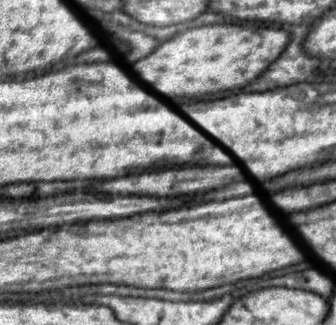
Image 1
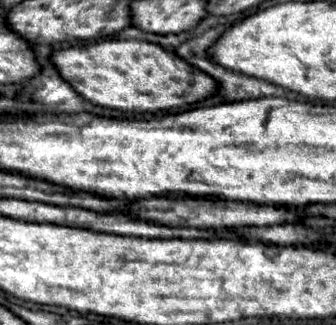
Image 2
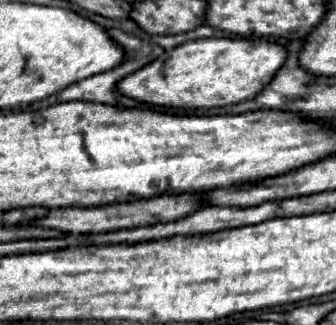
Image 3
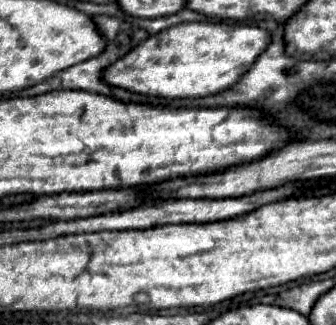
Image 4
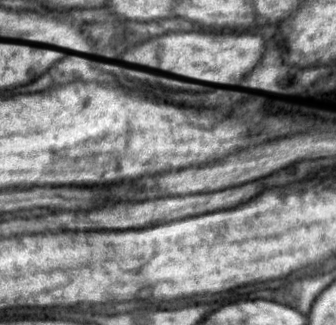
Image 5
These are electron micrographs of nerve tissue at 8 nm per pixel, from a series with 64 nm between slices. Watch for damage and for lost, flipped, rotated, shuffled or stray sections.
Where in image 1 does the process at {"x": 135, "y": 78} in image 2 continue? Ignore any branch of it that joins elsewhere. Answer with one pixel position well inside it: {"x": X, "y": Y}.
{"x": 213, "y": 59}

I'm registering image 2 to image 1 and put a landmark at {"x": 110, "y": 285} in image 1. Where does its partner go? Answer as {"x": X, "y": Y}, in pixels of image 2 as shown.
{"x": 247, "y": 315}

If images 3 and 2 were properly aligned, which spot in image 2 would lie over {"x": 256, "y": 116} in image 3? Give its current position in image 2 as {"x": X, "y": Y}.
{"x": 95, "y": 124}

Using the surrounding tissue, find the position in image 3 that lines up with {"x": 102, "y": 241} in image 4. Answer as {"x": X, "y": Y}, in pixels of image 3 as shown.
{"x": 112, "y": 254}

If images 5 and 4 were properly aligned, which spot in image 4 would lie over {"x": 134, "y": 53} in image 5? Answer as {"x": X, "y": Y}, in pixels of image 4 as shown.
{"x": 138, "y": 47}

